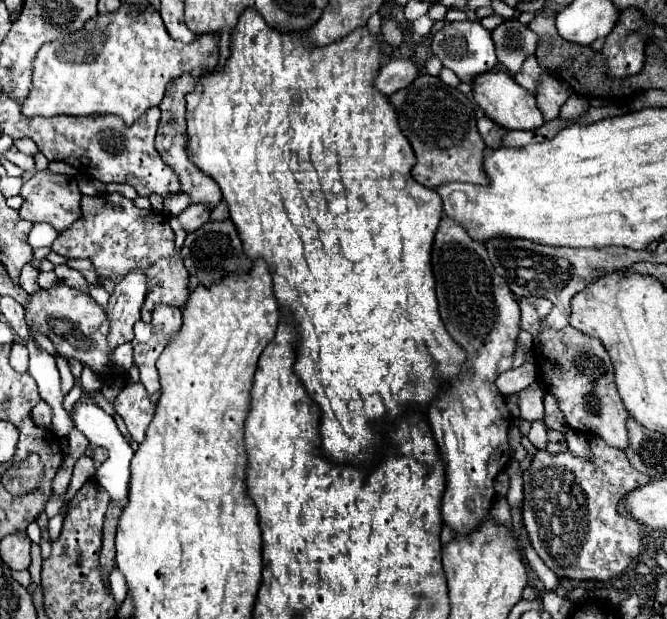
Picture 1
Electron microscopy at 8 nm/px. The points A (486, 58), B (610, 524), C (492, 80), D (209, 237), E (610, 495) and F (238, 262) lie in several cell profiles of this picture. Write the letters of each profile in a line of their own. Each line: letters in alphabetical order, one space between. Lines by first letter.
A
B E
C
D F

